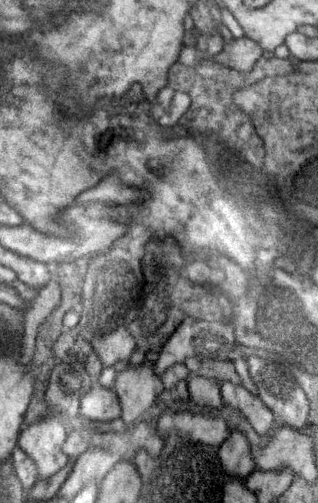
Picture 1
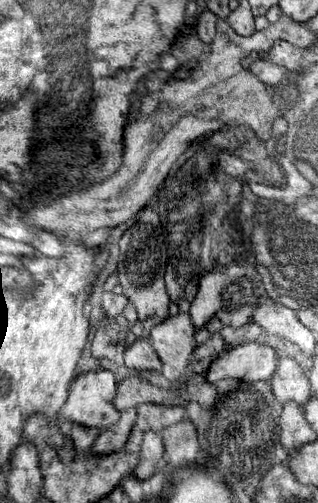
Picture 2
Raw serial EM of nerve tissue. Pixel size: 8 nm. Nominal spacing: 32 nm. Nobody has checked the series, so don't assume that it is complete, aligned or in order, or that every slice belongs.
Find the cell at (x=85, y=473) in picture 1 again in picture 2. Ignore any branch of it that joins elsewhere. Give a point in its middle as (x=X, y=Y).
(x=154, y=418)

